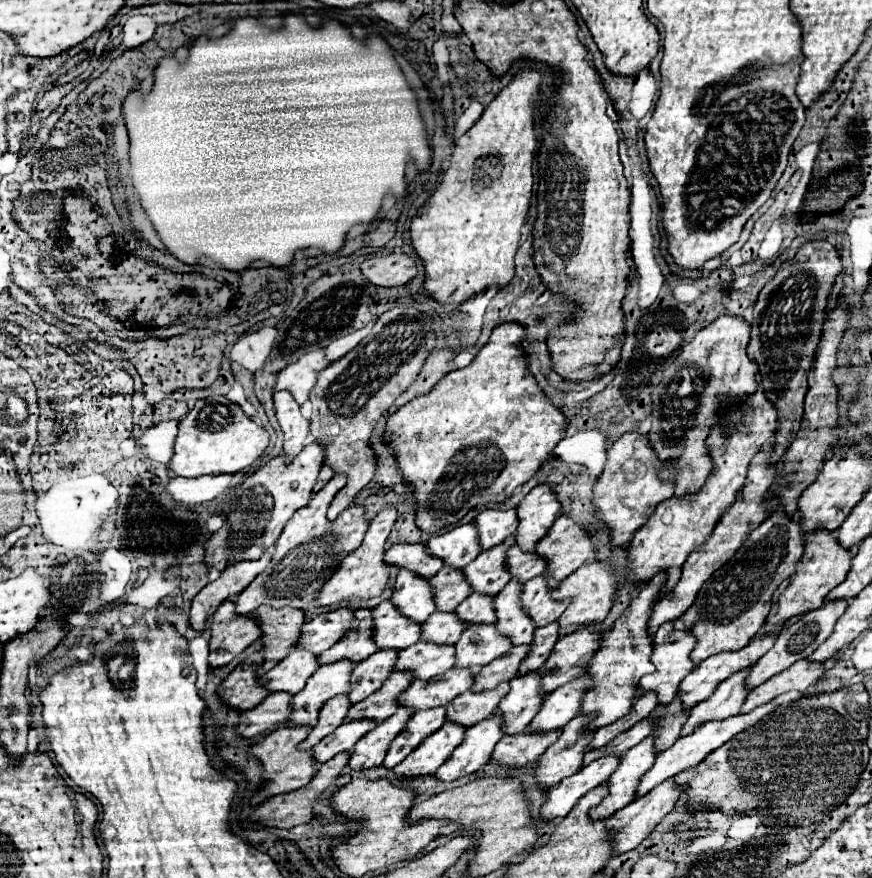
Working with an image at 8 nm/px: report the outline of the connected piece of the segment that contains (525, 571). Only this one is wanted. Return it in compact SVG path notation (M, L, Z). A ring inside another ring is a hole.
M518 545L508 549L508 571L512 571L512 577L520 575L520 579L528 581L544 573L546 567L548 567L548 561L536 551L522 551Z

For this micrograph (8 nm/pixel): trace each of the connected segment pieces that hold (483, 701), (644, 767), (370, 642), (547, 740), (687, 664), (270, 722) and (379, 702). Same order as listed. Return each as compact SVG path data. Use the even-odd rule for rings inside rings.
M500 683L488 691L464 691L452 703L448 703L448 721L456 721L464 727L472 727L472 723L480 723L488 715L498 709L500 699L510 691L510 683Z
M648 735L636 747L626 751L620 759L620 767L608 779L608 797L604 797L602 803L590 811L590 817L604 819L620 811L620 807L626 807L636 797L642 775L652 769L658 755L660 751L656 749L656 735Z
M358 609L356 611L356 621L348 635L340 639L334 647L328 651L320 653L320 665L324 663L334 663L336 659L352 659L352 661L364 661L370 657L378 647L374 641L374 629L372 629L372 609Z
M560 729L554 731L522 731L516 735L504 735L500 743L496 745L496 751L492 753L492 759L510 765L510 767L522 767L530 761L538 761L540 755L556 743L560 737Z
M674 621L660 625L660 629L654 635L654 653L652 653L652 663L656 665L656 671L650 675L644 675L644 679L640 679L638 695L642 695L642 691L656 691L660 703L672 701L678 691L680 681L694 669L694 661L690 659L690 653L694 647L696 647L696 637L692 635L692 631L674 629Z
M276 691L276 693L270 693L270 697L266 697L254 709L242 711L238 733L248 739L254 739L254 737L260 739L270 729L280 727L292 715L292 697L294 695L286 691Z
M412 671L392 673L378 691L374 691L364 701L352 705L352 711L348 711L346 721L352 721L352 719L384 721L384 719L388 719L400 707L398 705L398 695L404 693L404 687L408 687L408 683L412 683L412 679L414 679Z

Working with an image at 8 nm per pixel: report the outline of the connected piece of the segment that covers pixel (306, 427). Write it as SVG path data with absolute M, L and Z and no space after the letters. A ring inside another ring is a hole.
M288 391L274 393L276 419L284 431L286 463L310 441L310 421L300 413L300 405Z

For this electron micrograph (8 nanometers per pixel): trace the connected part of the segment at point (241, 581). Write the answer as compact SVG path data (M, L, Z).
M268 547L264 555L258 561L240 561L240 563L228 563L226 569L220 573L220 577L212 583L208 583L192 601L190 609L190 625L196 631L206 629L206 621L216 613L218 605L224 599L230 599L234 595L240 595L252 579L262 573L268 563L272 561L274 549Z

